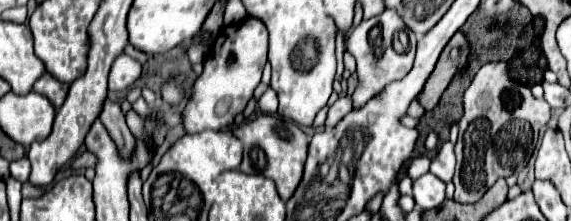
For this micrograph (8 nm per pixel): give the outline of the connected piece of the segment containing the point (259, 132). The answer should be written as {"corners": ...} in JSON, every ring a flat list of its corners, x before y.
{"corners":[[259,113,257,117,247,119,239,127,231,129,231,133,243,143,243,161,239,169,243,173,255,173,273,179,279,197,287,201,303,175,303,163,307,159,307,147,309,147,307,133,293,121,287,121,277,113,273,115]]}

